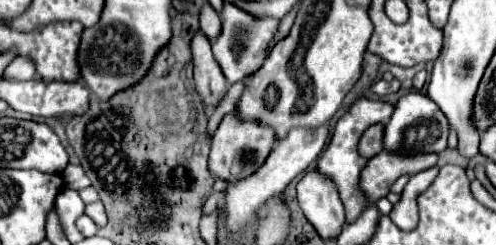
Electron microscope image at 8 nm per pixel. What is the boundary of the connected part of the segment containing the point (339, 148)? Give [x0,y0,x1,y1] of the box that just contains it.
[317,97,393,223]

